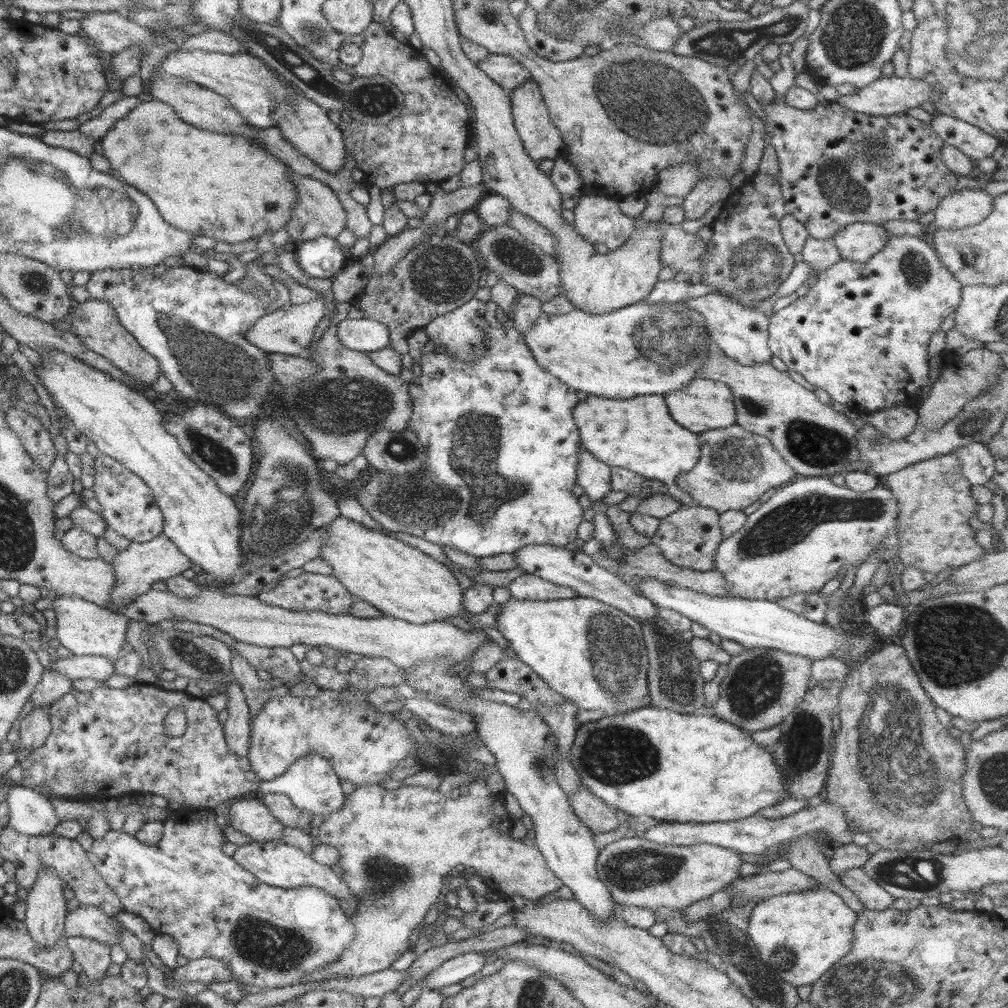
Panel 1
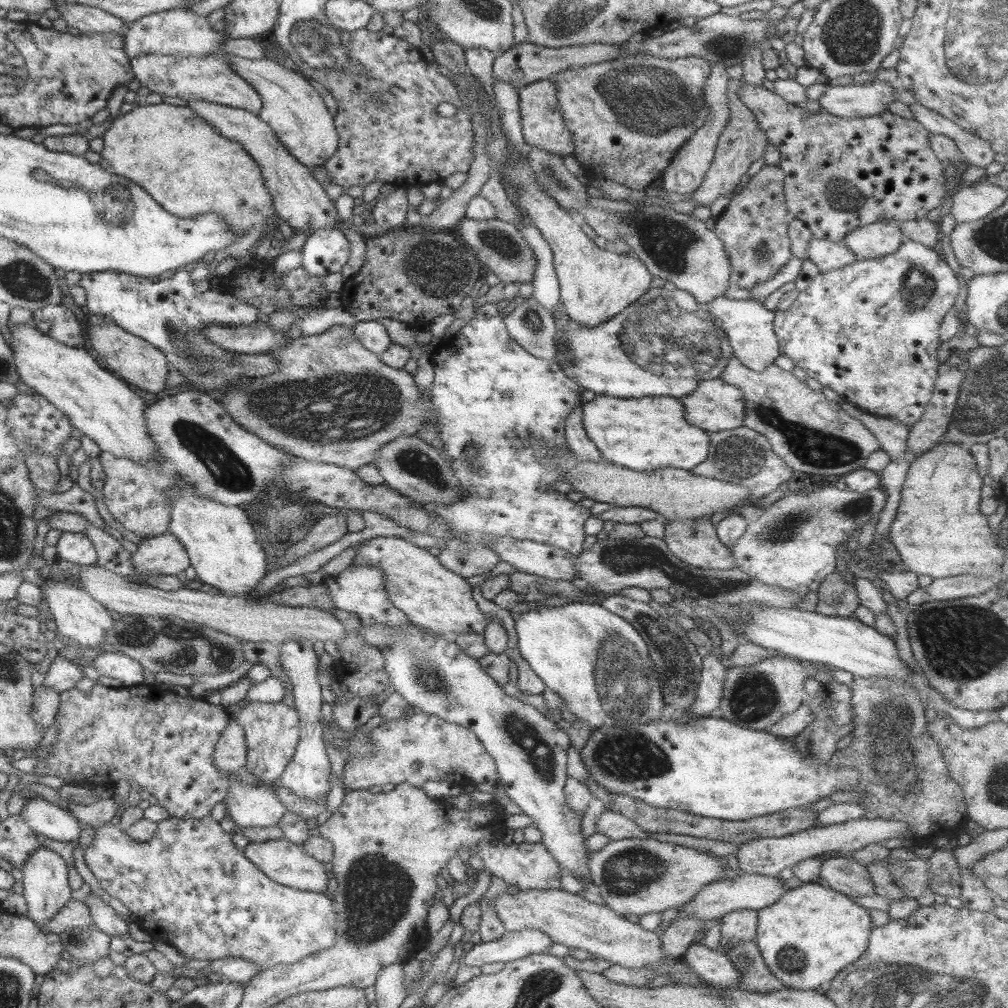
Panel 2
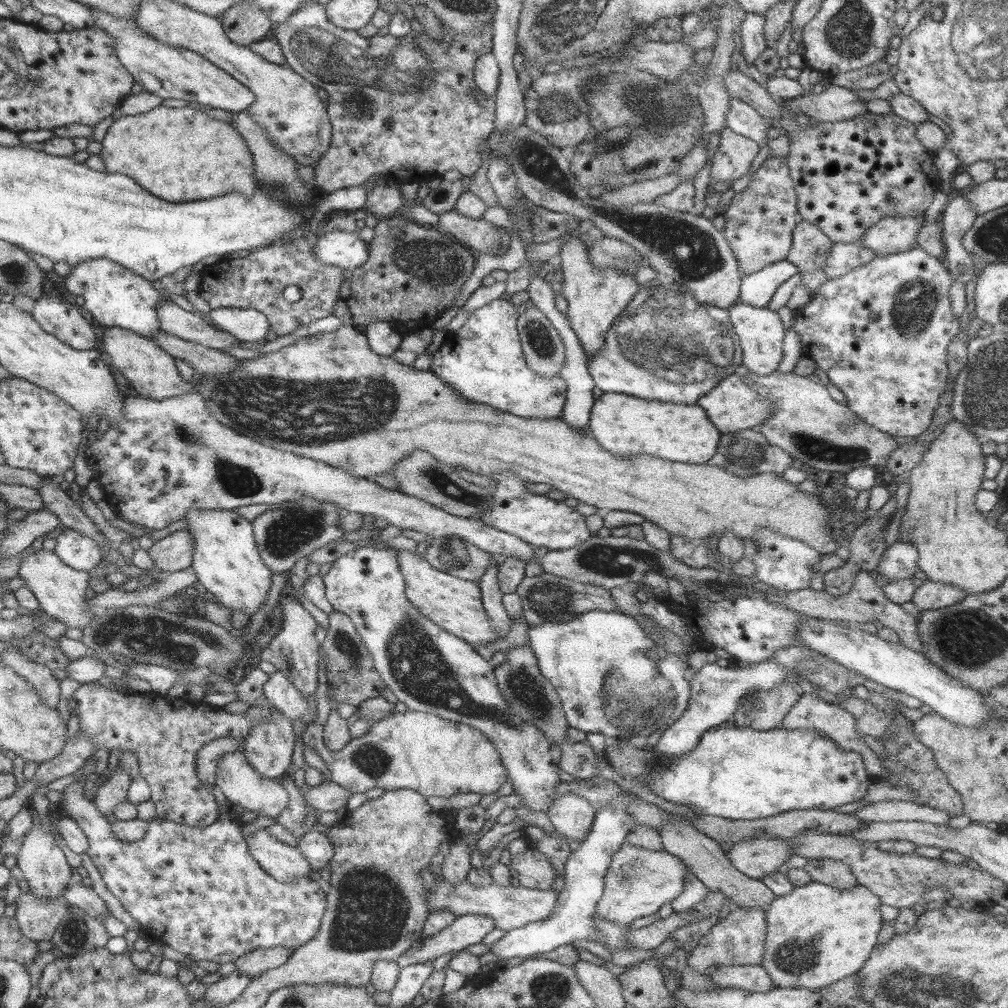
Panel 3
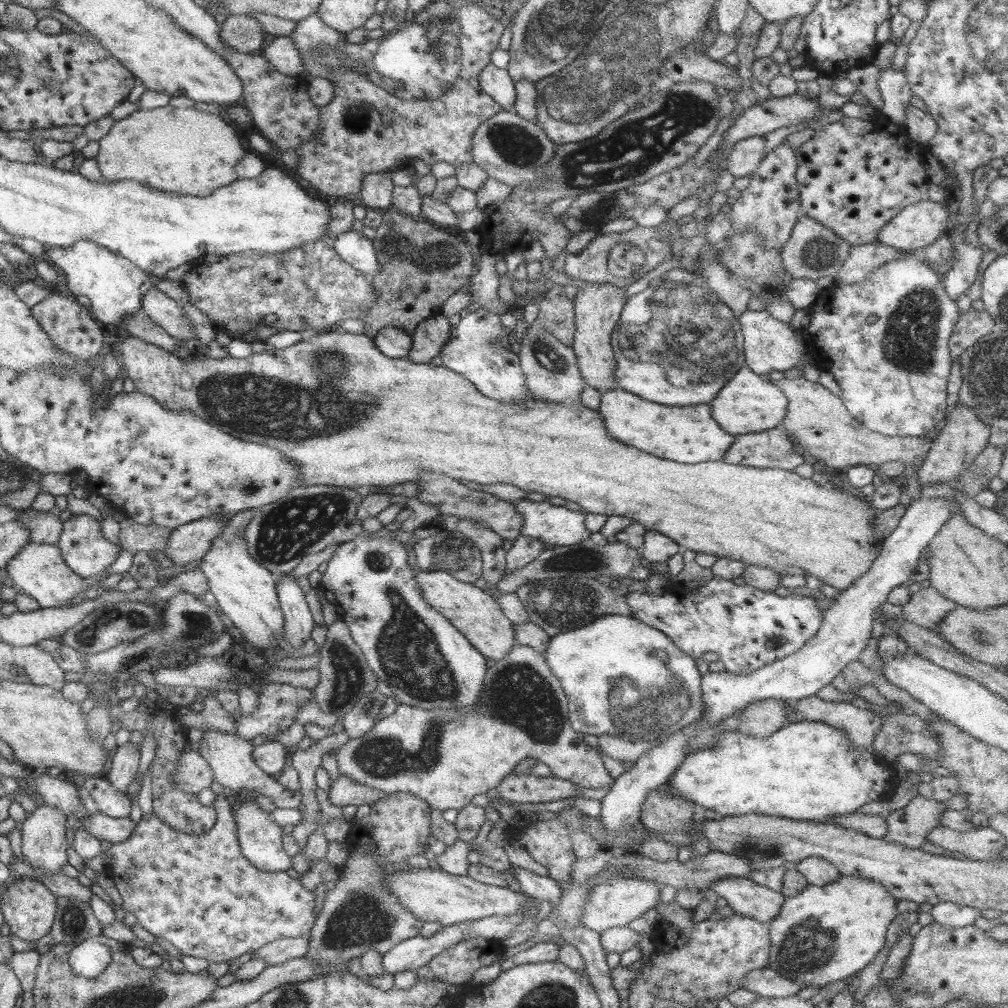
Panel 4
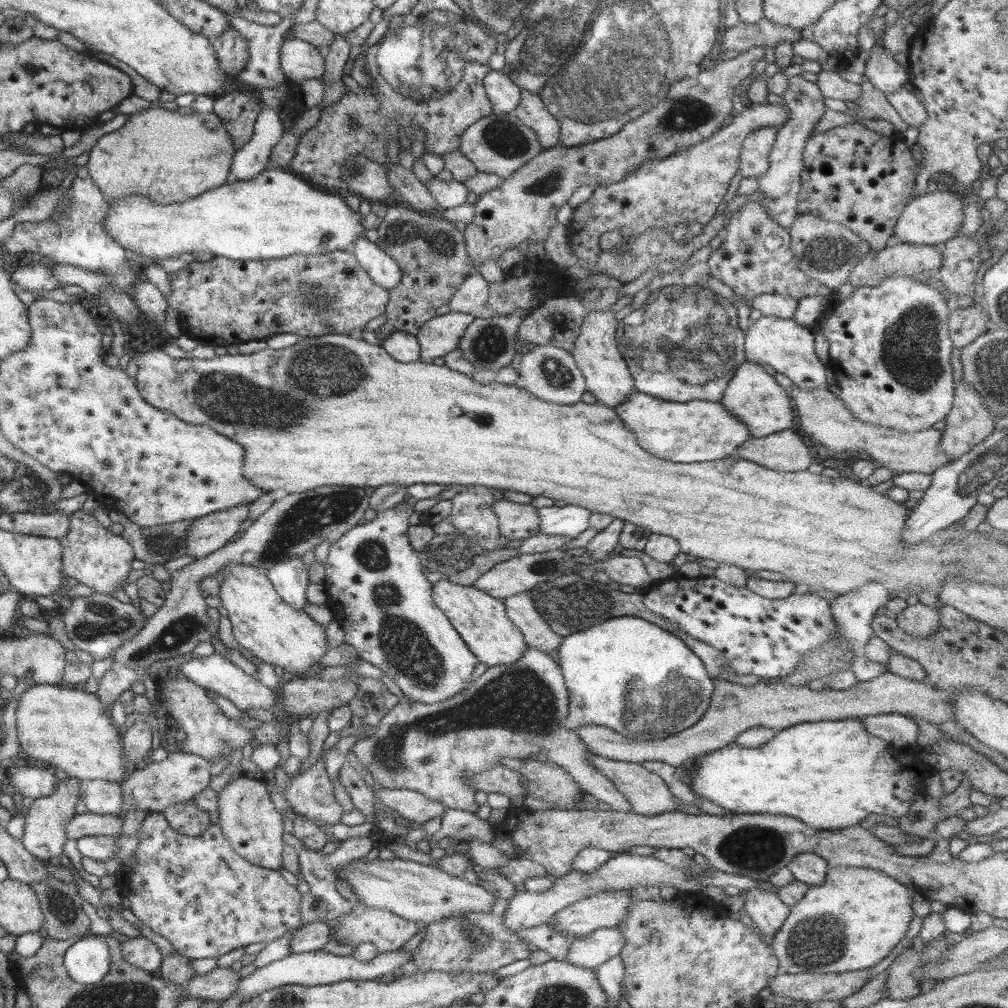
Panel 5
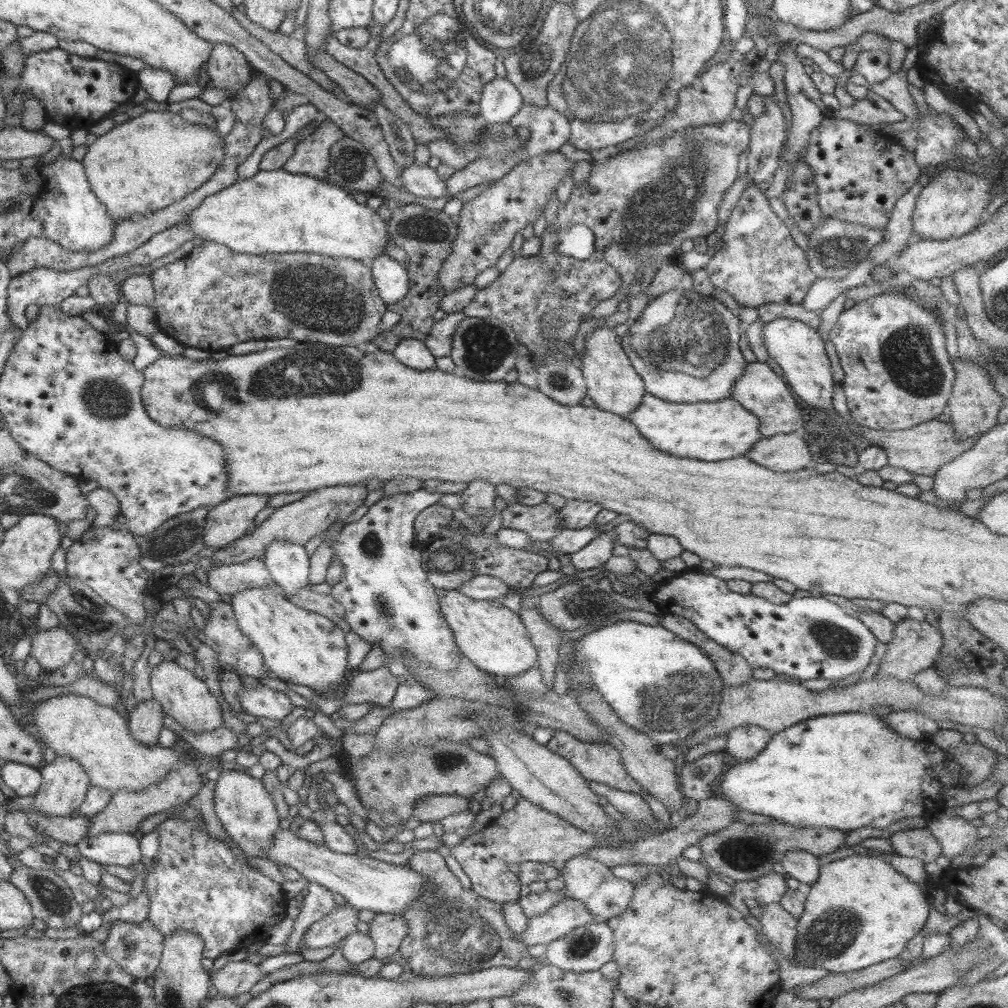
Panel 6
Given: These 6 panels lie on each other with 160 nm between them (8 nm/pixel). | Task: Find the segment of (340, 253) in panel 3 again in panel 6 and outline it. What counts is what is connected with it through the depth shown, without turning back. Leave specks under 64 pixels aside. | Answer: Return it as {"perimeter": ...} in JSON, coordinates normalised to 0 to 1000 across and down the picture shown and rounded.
{"perimeter":[[[380,251],[372,254],[367,266],[375,292],[381,302],[391,302],[405,292],[406,274],[395,259]]]}

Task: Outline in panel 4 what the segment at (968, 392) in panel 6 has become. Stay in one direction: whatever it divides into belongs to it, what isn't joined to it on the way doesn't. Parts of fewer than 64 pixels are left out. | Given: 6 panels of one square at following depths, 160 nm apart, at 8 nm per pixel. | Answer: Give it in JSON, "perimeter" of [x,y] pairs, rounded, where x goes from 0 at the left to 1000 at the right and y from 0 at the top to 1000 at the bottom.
{"perimeter":[[[948,400],[940,411],[937,424],[925,437],[924,444],[917,453],[917,459],[912,464],[913,481],[923,479],[940,479],[956,470],[966,460],[968,452],[981,440],[982,427],[976,419],[972,419],[966,407],[958,405],[957,401]]]}

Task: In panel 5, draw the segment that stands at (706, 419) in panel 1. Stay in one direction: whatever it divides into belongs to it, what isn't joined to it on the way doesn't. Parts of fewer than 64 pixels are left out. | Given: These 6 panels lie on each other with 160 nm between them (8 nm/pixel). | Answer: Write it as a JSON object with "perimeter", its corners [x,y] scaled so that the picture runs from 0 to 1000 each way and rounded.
{"perimeter":[[[738,358],[722,379],[722,385],[718,389],[718,395],[714,401],[720,403],[734,419],[740,419],[740,427],[746,434],[759,434],[786,424],[789,407],[786,396],[778,385],[770,379],[767,373],[753,361]]]}

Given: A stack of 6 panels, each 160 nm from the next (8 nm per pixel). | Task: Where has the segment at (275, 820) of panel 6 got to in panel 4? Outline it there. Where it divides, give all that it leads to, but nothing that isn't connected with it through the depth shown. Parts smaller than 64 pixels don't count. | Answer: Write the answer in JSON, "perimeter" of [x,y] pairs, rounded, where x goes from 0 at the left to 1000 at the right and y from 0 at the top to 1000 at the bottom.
{"perimeter":[[[245,788],[245,790],[245,794],[238,794],[235,797],[229,792],[231,811],[235,819],[234,829],[240,849],[243,849],[256,863],[268,866],[285,865],[290,861],[290,851],[282,844],[280,820],[271,814],[268,808],[258,803],[252,789]]]}

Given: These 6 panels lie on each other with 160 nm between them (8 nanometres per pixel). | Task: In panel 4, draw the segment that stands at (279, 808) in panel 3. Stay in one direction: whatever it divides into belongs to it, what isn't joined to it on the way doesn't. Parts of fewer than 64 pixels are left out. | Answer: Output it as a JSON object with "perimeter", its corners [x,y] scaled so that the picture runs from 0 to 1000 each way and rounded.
{"perimeter":[[[202,723],[201,732],[191,739],[209,760],[214,776],[220,778],[222,782],[227,782],[230,789],[243,786],[247,789],[266,790],[274,799],[274,802],[298,802],[300,798],[301,786],[298,784],[289,785],[280,780],[272,772],[262,766],[253,756],[250,750],[251,740],[247,734],[234,728],[222,728],[212,723]]]}

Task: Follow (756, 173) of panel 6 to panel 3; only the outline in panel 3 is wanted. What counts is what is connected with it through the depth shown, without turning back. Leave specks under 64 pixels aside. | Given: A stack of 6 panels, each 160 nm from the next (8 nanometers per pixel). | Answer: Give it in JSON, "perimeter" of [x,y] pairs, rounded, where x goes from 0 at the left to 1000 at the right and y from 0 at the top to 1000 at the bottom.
{"perimeter":[[[721,126],[716,128],[714,144],[705,159],[707,162],[703,175],[706,181],[727,182],[735,177],[743,171],[753,148],[749,139],[730,133]]]}

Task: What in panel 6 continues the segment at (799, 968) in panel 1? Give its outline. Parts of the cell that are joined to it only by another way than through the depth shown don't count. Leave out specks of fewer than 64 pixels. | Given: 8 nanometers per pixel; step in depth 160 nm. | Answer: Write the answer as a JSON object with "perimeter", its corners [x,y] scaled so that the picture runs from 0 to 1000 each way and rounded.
{"perimeter":[[[846,847],[814,858],[812,875],[801,882],[798,906],[791,912],[789,948],[793,958],[818,960],[823,965],[841,965],[893,948],[901,935],[915,924],[923,904],[921,886],[873,850]]]}

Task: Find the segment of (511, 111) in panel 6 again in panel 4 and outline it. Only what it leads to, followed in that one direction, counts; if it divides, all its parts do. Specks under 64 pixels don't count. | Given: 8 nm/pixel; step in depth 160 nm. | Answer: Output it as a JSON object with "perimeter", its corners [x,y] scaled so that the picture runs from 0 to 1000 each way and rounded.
{"perimeter":[[[487,62],[476,72],[475,84],[500,109],[509,108],[512,99],[511,81],[503,68],[492,67]]]}

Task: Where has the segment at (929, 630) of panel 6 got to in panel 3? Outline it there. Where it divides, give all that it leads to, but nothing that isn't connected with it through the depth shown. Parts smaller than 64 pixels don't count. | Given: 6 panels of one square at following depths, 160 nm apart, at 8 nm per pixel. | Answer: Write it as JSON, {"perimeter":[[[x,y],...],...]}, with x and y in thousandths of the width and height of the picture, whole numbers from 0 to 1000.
{"perimeter":[[[918,576],[909,582],[905,597],[911,603],[911,609],[924,603],[937,603],[955,596],[958,589],[953,583],[938,579],[938,577]]]}

